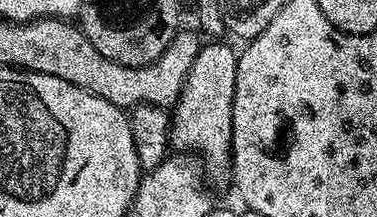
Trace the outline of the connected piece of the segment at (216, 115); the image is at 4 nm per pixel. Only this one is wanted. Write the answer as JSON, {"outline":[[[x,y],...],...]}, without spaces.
{"outline":[[[210,41],[198,50],[196,61],[184,81],[184,89],[172,108],[170,120],[170,145],[175,152],[193,153],[204,164],[204,171],[216,182],[222,183],[232,175],[232,101],[236,93],[236,65],[238,55],[226,41]]]}

